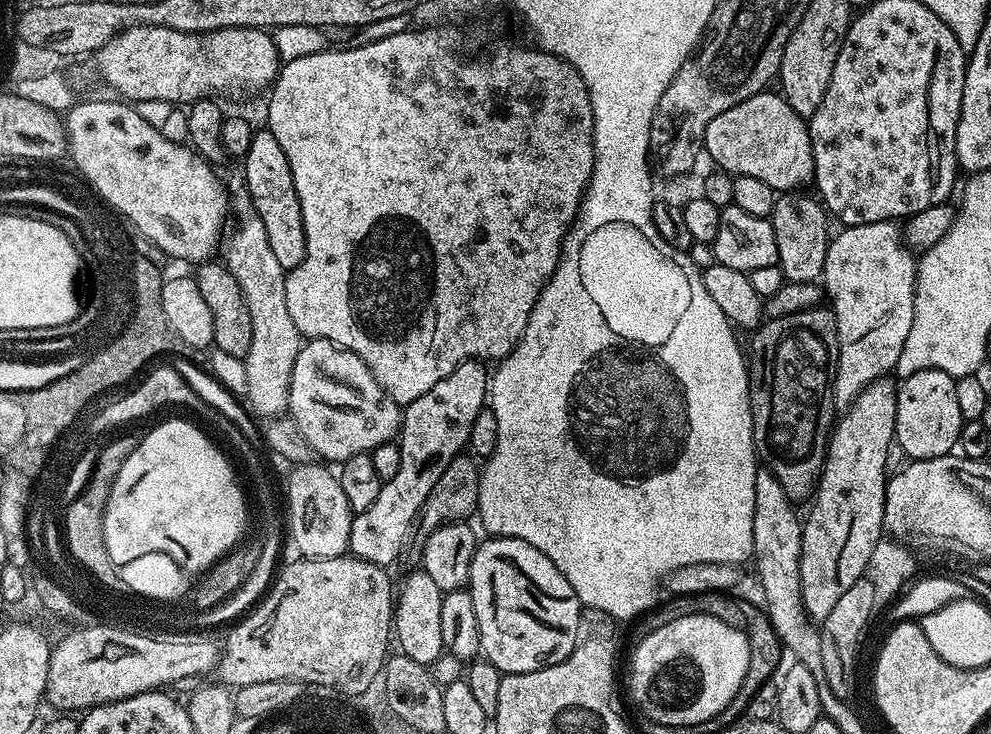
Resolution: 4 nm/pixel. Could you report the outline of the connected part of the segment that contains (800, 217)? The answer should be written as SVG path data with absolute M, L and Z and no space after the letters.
M793 190L777 195L770 217L774 242L778 242L777 264L784 271L785 281L811 284L821 279L830 239L829 213L815 195L807 196L804 190Z

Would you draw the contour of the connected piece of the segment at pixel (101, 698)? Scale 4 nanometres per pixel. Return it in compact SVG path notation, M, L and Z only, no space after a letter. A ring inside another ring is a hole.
M92 629L88 632L80 632L79 635L72 636L62 644L58 649L52 649L52 657L50 658L50 666L48 667L48 687L46 689L47 703L52 703L56 710L64 714L80 714L90 708L97 708L100 704L108 704L112 700L125 700L128 696L136 696L139 692L151 692L161 689L163 686L175 686L178 678L190 678L191 676L207 677L207 672L215 673L220 663L222 648L219 643L216 644L208 636L203 636L203 631L178 631L172 635L162 634L160 638L150 636L150 634L142 634L139 637L124 635L121 632L108 631L108 629Z

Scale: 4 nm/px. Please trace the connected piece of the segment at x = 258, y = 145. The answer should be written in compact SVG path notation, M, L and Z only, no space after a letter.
M267 130L253 131L250 150L242 157L244 164L244 184L248 199L252 202L252 211L262 218L262 226L266 226L266 238L270 238L270 250L277 260L278 266L291 270L306 258L306 234L302 206L298 202L298 194L294 190L294 174L290 174L290 162L286 162L286 154L282 154L282 146L278 146L278 138Z

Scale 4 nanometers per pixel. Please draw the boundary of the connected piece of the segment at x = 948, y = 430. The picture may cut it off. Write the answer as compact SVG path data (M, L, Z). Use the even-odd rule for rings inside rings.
M918 370L918 374L910 374L910 378L899 381L896 390L895 443L908 455L909 461L929 460L949 455L960 443L960 428L964 422L962 410L958 410L956 380L950 374L942 370Z

